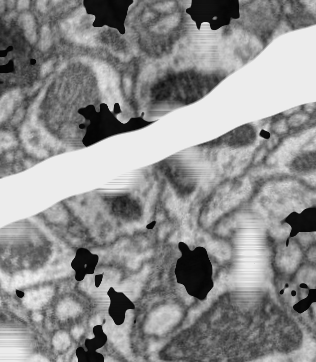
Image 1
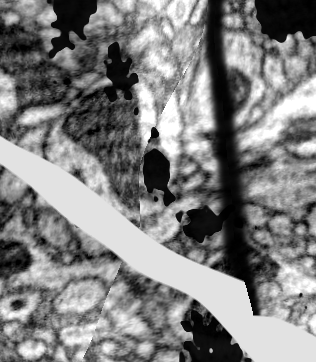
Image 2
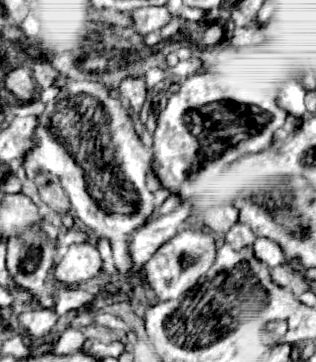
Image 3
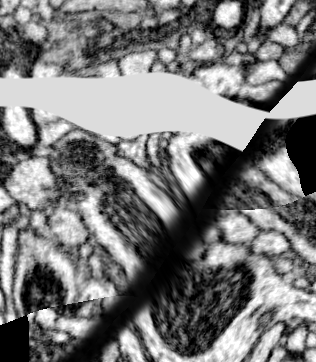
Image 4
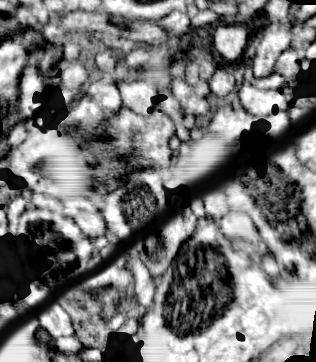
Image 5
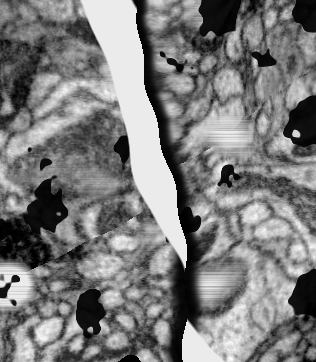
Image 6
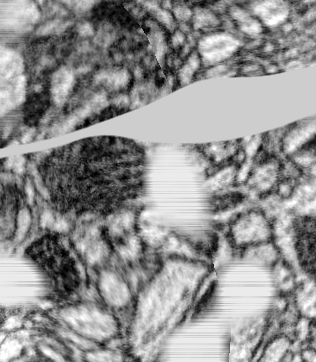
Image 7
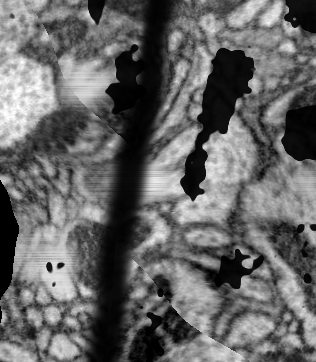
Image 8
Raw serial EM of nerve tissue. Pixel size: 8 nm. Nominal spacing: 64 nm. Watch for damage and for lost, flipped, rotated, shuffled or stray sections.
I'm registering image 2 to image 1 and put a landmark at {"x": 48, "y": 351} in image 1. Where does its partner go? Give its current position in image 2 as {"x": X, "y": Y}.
{"x": 18, "y": 361}

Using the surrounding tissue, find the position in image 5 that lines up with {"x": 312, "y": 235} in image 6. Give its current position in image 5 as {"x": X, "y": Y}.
{"x": 277, "y": 243}

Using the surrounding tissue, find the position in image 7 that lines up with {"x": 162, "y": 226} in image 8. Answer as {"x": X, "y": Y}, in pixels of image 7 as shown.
{"x": 224, "y": 246}

